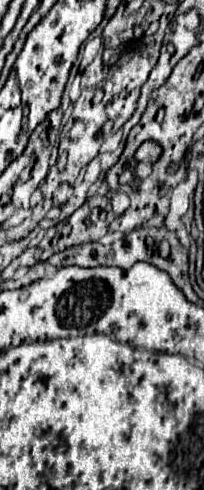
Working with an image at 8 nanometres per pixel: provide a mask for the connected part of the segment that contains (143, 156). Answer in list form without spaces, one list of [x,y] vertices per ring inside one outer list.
[[[145,141],[137,151],[135,151],[135,159],[143,161],[143,163],[155,163],[161,157],[163,149],[157,141]]]

